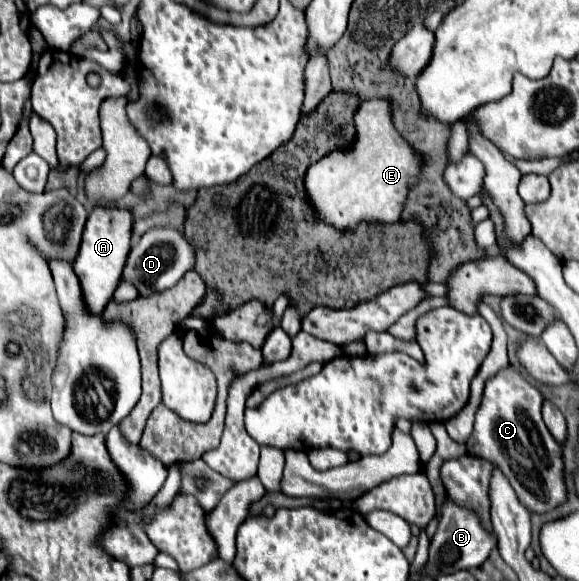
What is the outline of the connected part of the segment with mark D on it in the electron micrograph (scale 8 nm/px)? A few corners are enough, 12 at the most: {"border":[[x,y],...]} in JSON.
{"border":[[155,226],[131,248],[123,278],[141,296],[175,286],[195,266],[177,228]]}

